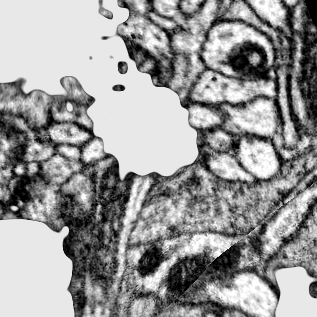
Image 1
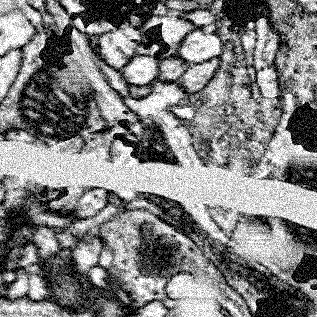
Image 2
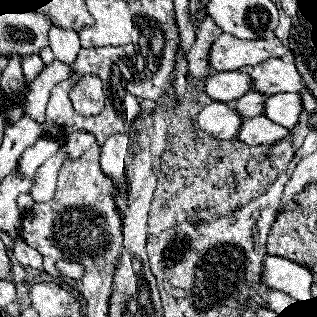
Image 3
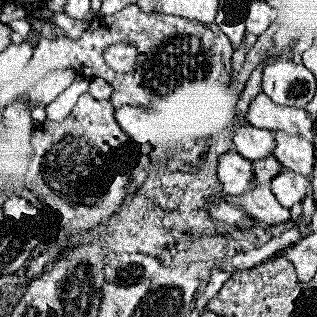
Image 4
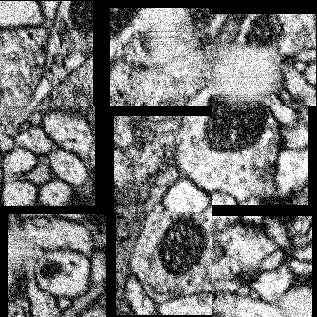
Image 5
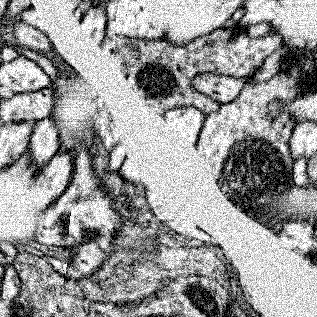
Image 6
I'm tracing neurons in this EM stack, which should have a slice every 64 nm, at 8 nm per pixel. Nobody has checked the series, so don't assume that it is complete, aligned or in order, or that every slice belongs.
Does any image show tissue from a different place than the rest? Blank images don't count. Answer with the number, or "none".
none

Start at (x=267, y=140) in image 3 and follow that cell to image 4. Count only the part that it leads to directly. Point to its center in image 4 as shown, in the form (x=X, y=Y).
(x=261, y=201)

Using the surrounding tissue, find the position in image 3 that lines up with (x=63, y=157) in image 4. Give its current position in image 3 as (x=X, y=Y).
(x=65, y=228)

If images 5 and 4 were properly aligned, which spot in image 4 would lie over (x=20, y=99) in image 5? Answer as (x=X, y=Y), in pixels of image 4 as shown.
(x=272, y=264)

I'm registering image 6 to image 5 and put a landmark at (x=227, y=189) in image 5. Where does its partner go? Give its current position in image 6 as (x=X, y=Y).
(x=236, y=101)

